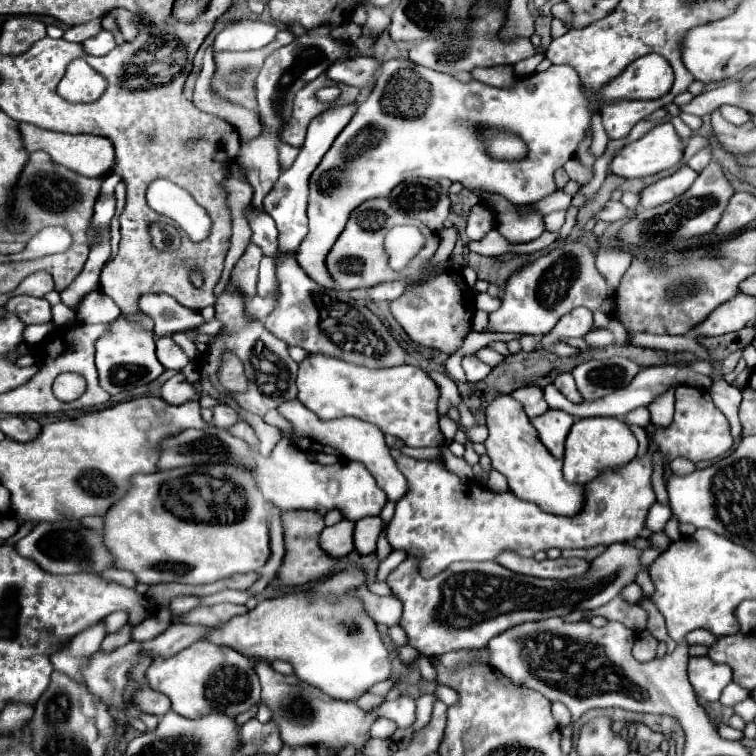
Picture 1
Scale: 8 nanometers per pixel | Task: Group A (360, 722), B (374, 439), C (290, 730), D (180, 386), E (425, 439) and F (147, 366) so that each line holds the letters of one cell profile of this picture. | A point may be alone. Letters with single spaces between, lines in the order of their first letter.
A C
B
D
E
F

